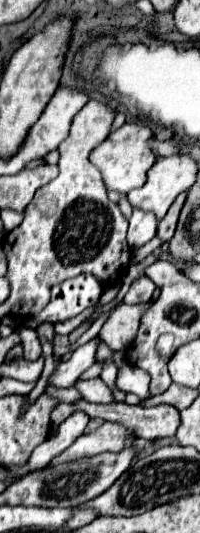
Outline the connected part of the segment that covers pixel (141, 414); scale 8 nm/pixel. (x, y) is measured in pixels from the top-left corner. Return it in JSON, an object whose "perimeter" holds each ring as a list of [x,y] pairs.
{"perimeter":[[[78,401],[78,403],[60,403],[54,413],[52,413],[52,423],[60,425],[64,419],[68,419],[72,413],[82,411],[86,413],[90,419],[100,417],[106,421],[118,421],[122,425],[126,425],[128,429],[136,431],[138,437],[146,439],[146,441],[154,441],[154,439],[162,439],[162,437],[172,437],[178,429],[178,409],[174,409],[172,405],[156,405],[156,407],[132,407],[128,403],[108,403],[108,405],[96,405],[96,403],[88,403],[88,401]]]}

